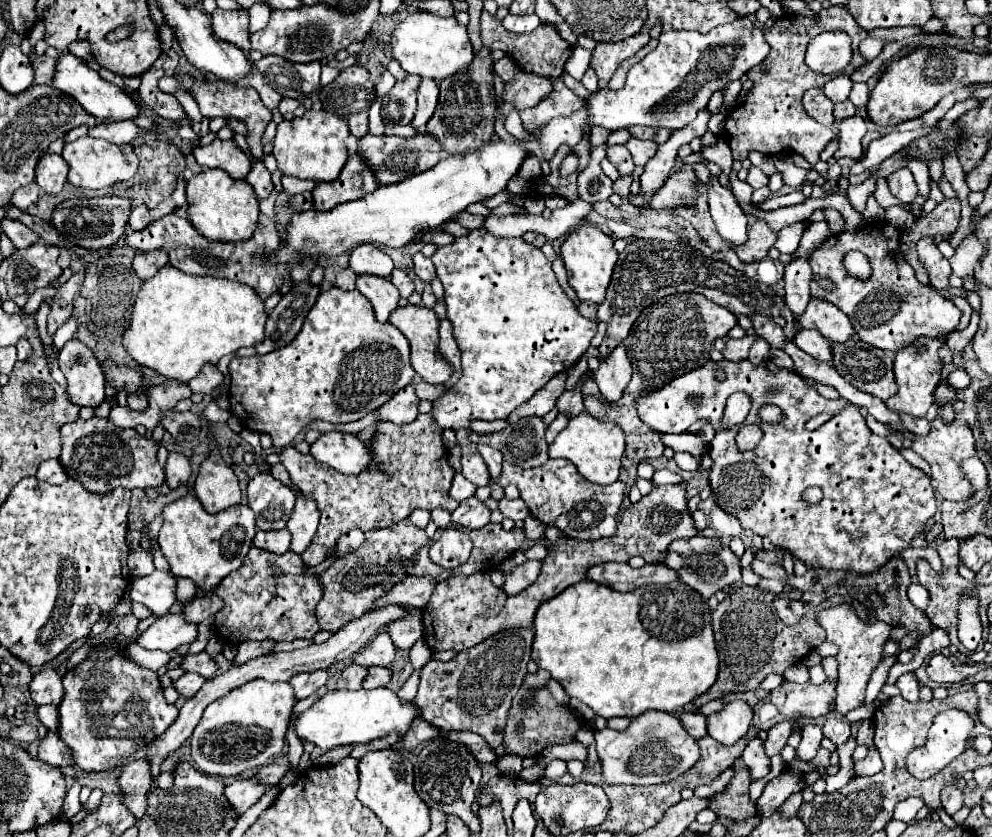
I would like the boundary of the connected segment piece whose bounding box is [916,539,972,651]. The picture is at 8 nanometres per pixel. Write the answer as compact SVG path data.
M944 539L944 541L938 545L938 553L940 553L942 563L944 563L944 573L938 575L938 573L930 567L930 563L928 563L926 559L918 559L916 577L918 577L918 583L924 585L924 587L928 589L928 593L930 593L930 603L928 603L928 607L926 607L924 613L928 615L928 619L932 621L932 625L938 625L940 629L948 631L950 643L952 643L952 645L956 645L960 651L964 651L964 647L960 645L958 635L956 635L956 625L958 625L958 617L956 617L956 601L960 599L960 593L962 593L964 589L972 589L972 585L970 585L970 581L966 581L966 579L962 579L962 577L958 575L958 565L960 565L958 549L960 549L958 539Z

